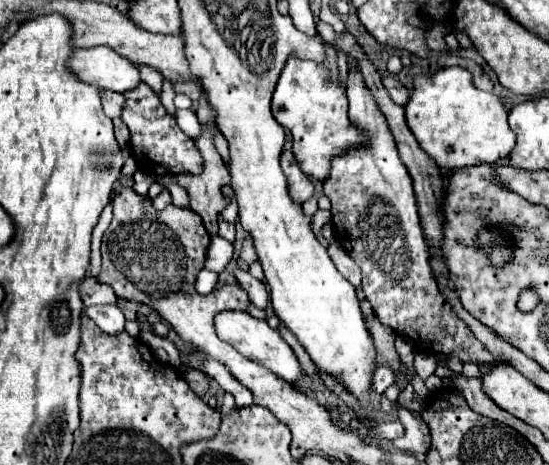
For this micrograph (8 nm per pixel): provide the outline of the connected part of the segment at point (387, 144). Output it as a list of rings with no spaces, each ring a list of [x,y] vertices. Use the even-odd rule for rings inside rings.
[[[354,67],[348,69],[348,115],[354,125],[364,129],[368,145],[350,149],[332,161],[332,173],[324,181],[324,195],[332,201],[330,211],[336,241],[362,269],[362,291],[366,299],[382,325],[412,339],[414,349],[420,349],[418,353],[434,353],[440,357],[452,355],[462,363],[504,363],[474,337],[470,327],[456,315],[446,295],[440,291],[430,267],[432,249],[422,233],[412,179],[406,165],[398,159],[398,149],[386,117],[378,111],[378,103],[374,103],[370,91],[366,91],[362,75],[358,75]],[[342,217],[350,217],[344,227]]]

